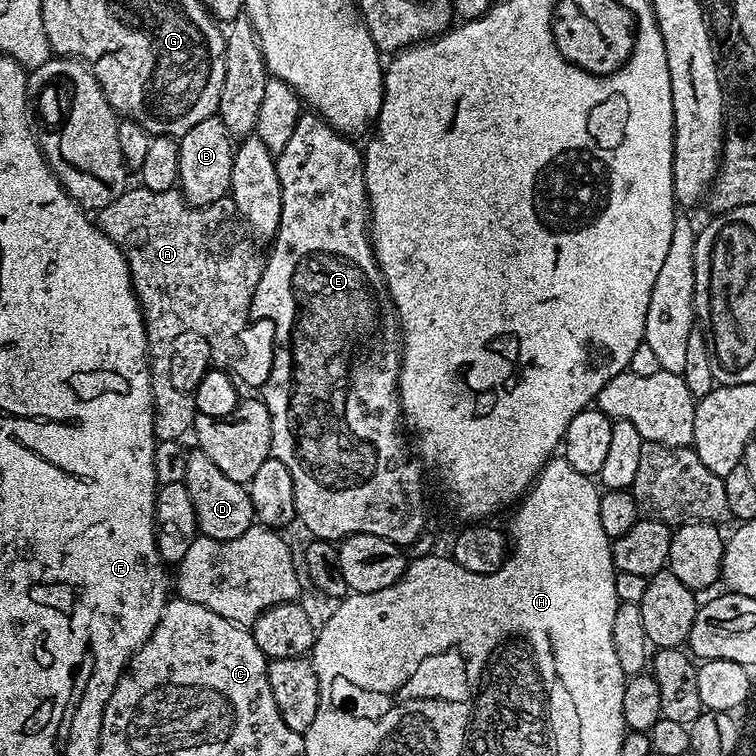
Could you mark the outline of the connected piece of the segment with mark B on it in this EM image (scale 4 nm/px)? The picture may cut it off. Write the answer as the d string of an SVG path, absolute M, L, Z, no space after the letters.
M219 115L203 118L196 126L187 130L178 140L179 191L193 208L204 208L225 199L230 192L230 170L232 169L232 153L234 137L226 130Z

